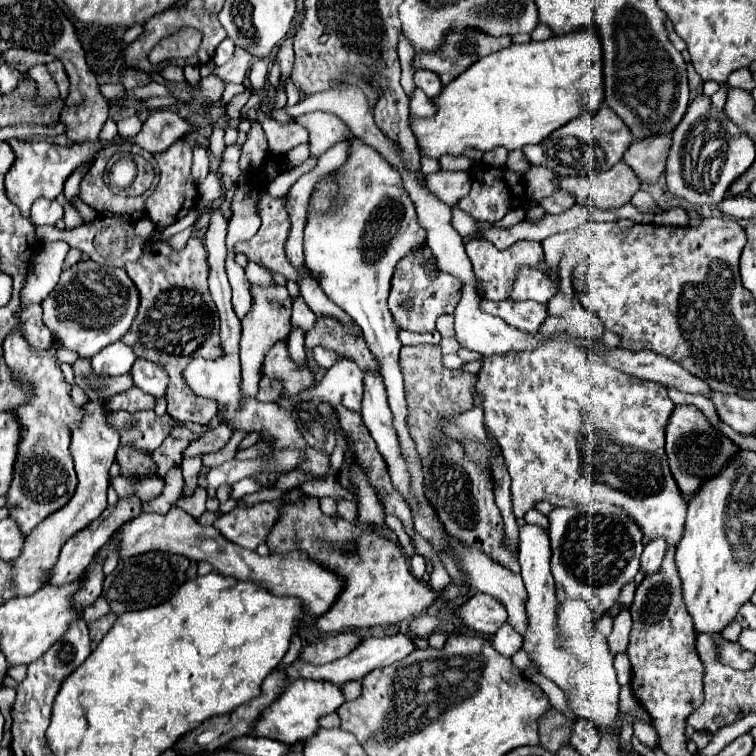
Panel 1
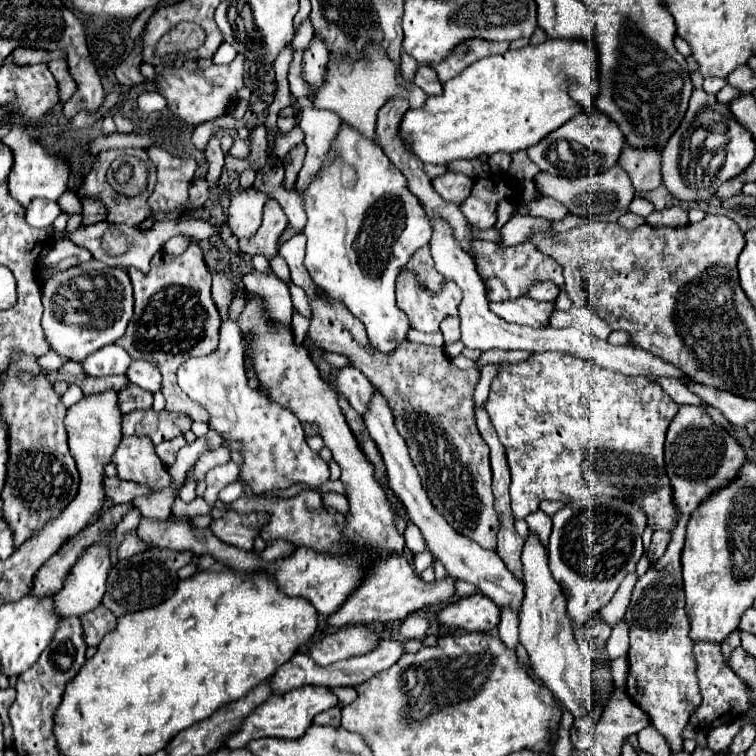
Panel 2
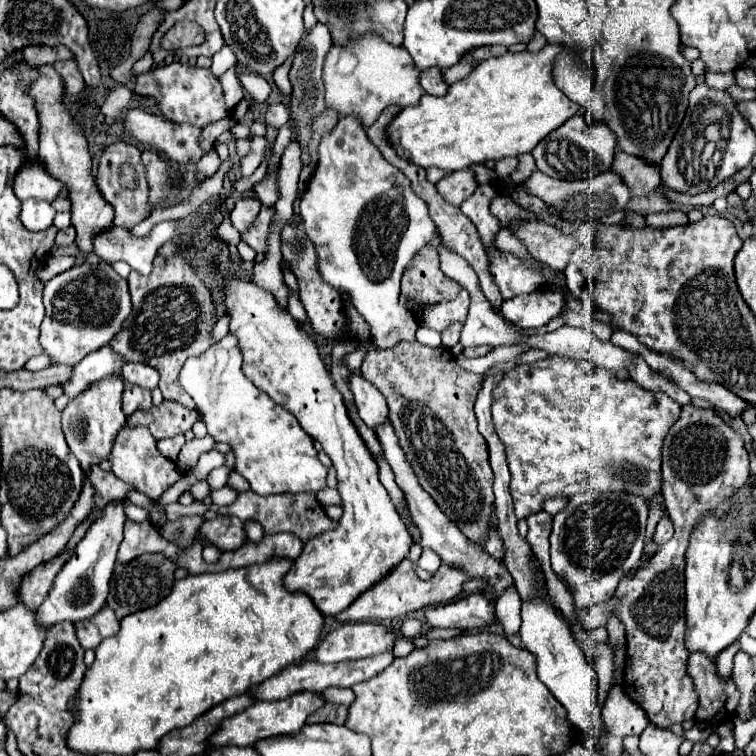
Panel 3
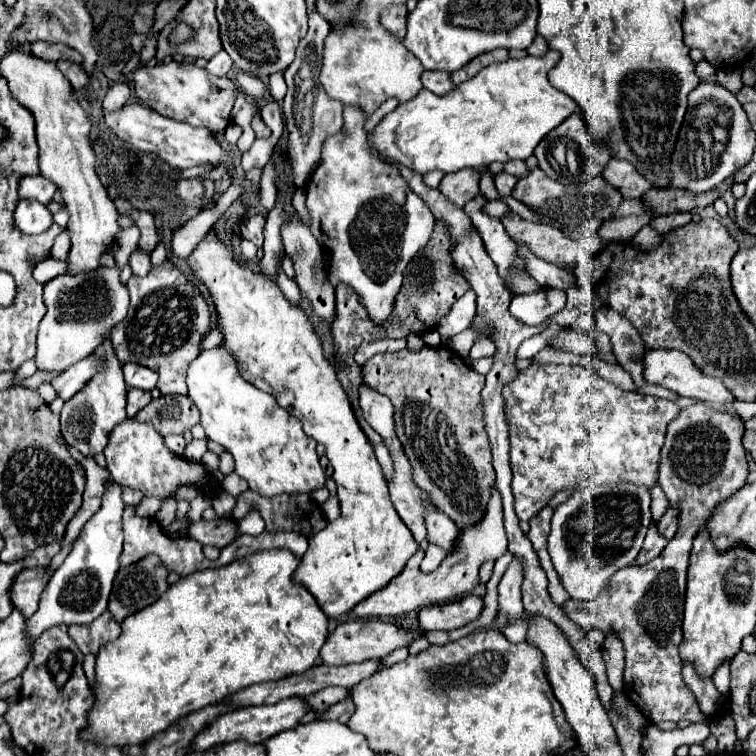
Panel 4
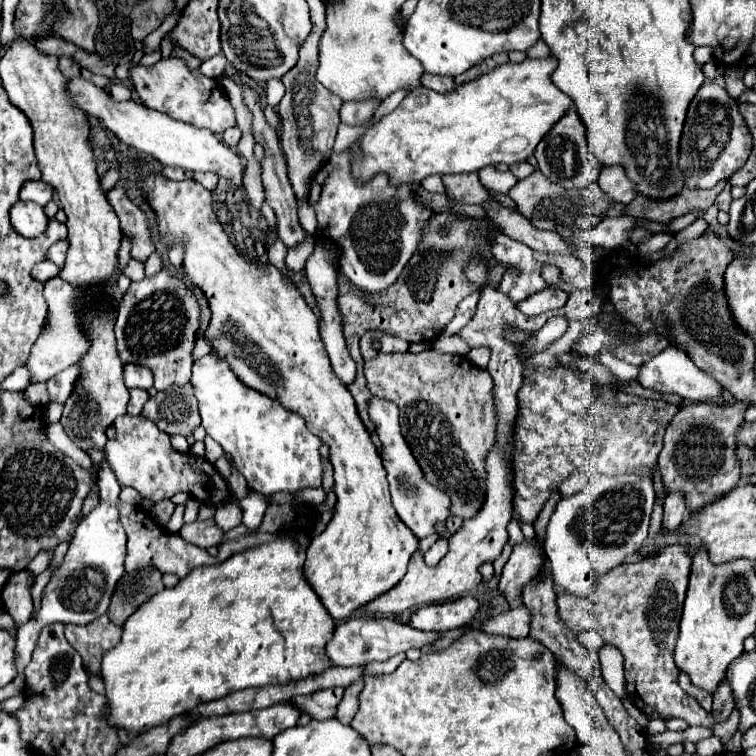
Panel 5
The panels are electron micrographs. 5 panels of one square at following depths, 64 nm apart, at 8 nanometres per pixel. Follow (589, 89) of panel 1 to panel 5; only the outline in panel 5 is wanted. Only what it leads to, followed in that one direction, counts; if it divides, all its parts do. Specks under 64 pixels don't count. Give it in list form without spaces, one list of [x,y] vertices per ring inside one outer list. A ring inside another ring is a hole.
[[[554,56],[540,60],[528,58],[520,64],[506,62],[502,66],[496,66],[490,72],[478,76],[476,80],[458,86],[454,92],[438,94],[424,86],[416,88],[416,92],[410,92],[394,112],[382,116],[360,138],[362,158],[354,164],[356,180],[368,180],[376,172],[386,172],[392,184],[398,186],[422,182],[430,174],[444,176],[458,172],[478,172],[480,168],[490,164],[514,164],[526,160],[534,154],[536,144],[548,132],[548,128],[552,128],[574,106],[574,102],[566,94],[556,90],[550,80],[550,72],[556,66],[558,60]]]

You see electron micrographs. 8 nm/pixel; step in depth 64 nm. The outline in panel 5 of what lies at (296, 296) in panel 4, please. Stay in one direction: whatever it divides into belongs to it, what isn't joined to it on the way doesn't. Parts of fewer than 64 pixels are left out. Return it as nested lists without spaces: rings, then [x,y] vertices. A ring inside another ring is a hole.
[[[276,238],[272,244],[268,245],[267,251],[270,263],[279,269],[280,274],[282,274],[284,278],[288,278],[288,271],[285,268],[285,257],[288,248],[279,238]]]

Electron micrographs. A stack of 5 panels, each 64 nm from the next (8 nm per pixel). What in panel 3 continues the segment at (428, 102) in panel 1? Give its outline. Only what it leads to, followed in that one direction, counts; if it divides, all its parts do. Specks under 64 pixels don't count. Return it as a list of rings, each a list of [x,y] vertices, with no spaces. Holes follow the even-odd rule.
[[[368,34],[366,38],[352,40],[346,46],[346,50],[350,50],[358,58],[354,72],[346,76],[336,72],[336,62],[342,52],[342,46],[332,44],[322,74],[324,88],[326,88],[326,104],[328,108],[336,110],[340,116],[354,116],[360,120],[362,128],[370,128],[378,118],[378,114],[392,102],[410,102],[410,106],[414,106],[424,96],[424,90],[418,84],[414,60],[408,56],[404,48],[396,48],[386,40],[382,40],[380,36]]]

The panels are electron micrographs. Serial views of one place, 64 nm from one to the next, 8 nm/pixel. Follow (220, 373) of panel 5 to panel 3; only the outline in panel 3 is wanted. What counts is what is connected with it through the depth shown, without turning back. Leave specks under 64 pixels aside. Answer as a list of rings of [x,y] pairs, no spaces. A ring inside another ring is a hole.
[[[228,332],[202,356],[188,358],[180,370],[180,384],[204,414],[208,434],[214,436],[216,442],[232,446],[236,454],[234,470],[250,482],[250,488],[256,494],[318,492],[326,486],[328,468],[318,460],[312,438],[288,410],[274,404],[268,394],[260,392],[244,376],[242,352],[232,332]]]

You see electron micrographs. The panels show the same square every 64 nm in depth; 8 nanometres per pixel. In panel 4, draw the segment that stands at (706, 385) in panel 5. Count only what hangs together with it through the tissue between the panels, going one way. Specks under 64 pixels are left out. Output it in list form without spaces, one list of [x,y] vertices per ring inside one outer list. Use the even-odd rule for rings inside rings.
[[[648,349],[644,356],[644,374],[646,374],[648,382],[670,388],[670,390],[678,392],[680,396],[698,398],[698,400],[718,404],[718,406],[736,402],[732,392],[728,392],[728,388],[724,388],[724,384],[720,380],[712,380],[710,376],[702,376],[702,372],[694,368],[692,360],[688,360],[682,352],[676,352],[676,350]]]

